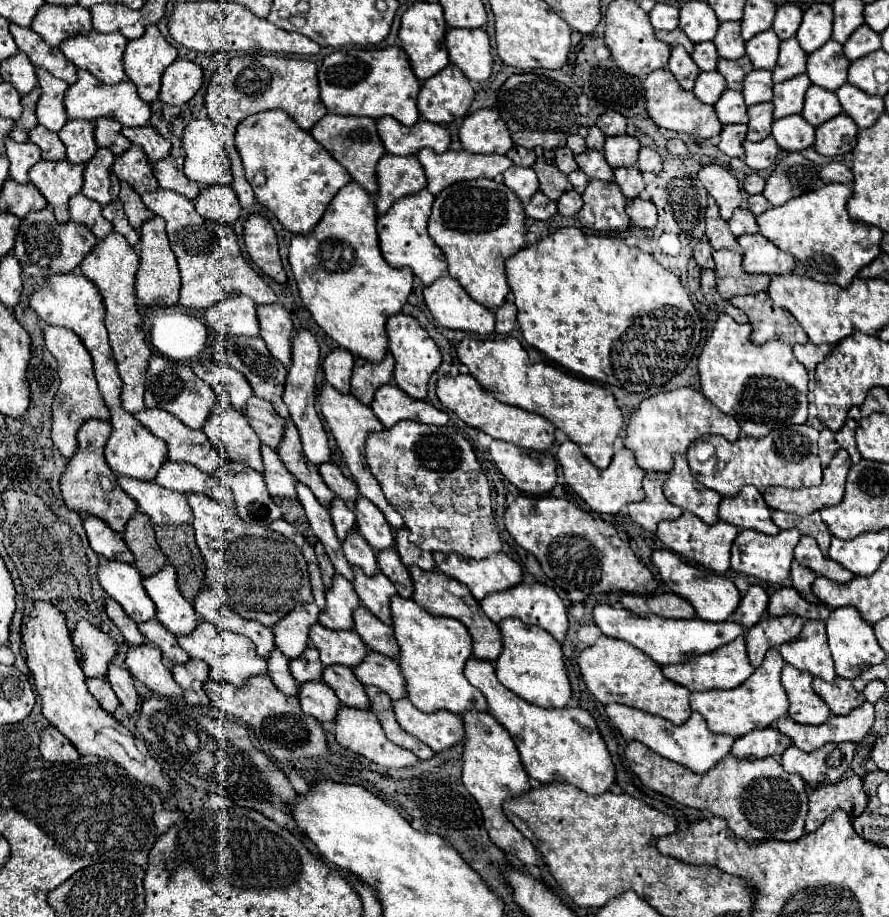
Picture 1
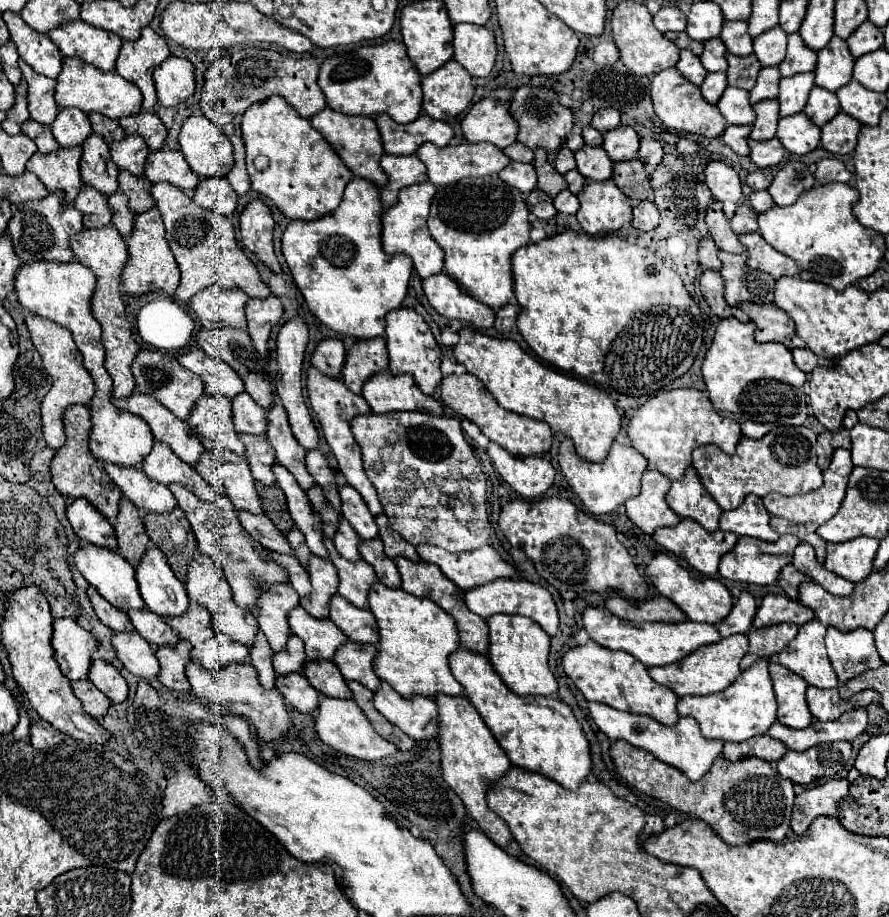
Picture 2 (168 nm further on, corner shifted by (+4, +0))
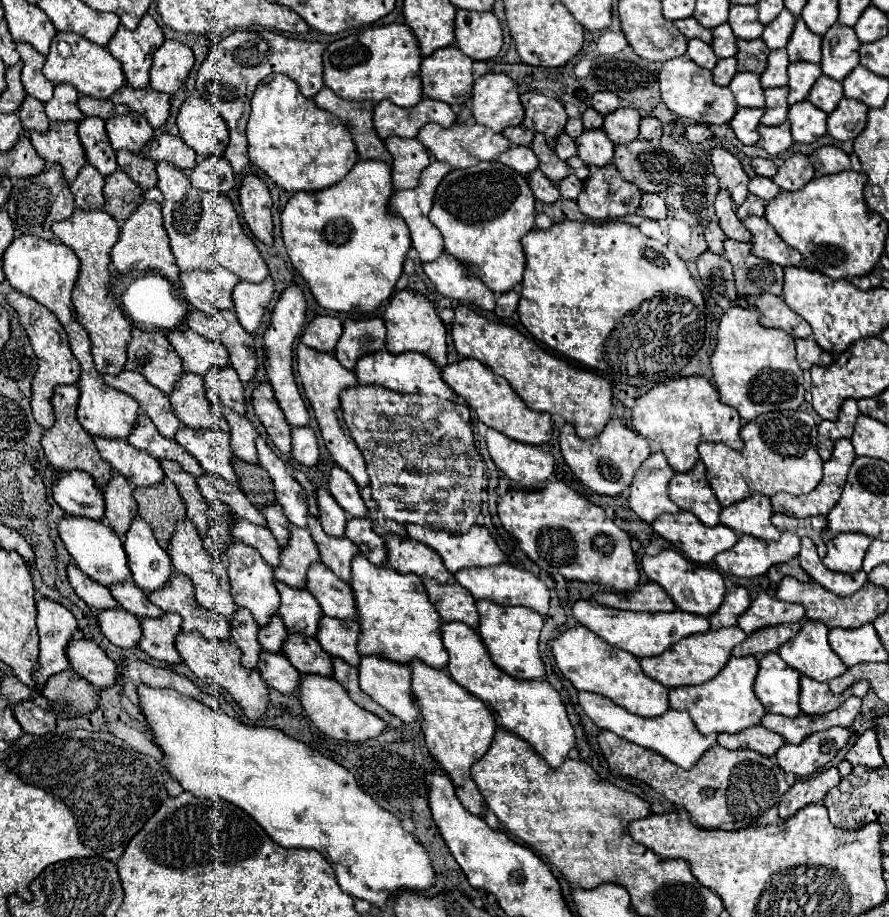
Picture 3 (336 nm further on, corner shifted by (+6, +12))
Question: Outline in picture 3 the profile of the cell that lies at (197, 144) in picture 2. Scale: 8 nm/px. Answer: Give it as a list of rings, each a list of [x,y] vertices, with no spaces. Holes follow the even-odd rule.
[[[201,97],[187,99],[177,115],[183,141],[199,155],[223,155],[229,143],[229,129],[223,117]]]

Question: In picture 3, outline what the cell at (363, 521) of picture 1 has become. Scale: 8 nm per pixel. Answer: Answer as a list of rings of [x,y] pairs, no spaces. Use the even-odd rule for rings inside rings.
[[[333,467],[329,477],[329,493],[347,511],[349,517],[367,517],[369,511],[359,495],[359,487],[355,485],[353,477],[345,473],[345,469]]]

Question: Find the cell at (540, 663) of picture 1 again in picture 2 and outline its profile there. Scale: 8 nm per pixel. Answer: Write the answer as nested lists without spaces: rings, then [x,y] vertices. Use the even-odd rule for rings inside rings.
[[[493,615],[489,625],[489,661],[503,683],[517,695],[553,695],[557,681],[549,671],[549,635],[523,615]]]

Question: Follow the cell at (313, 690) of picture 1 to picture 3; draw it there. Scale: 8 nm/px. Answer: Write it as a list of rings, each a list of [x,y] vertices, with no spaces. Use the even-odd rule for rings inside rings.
[[[261,651],[257,669],[261,671],[267,685],[279,693],[295,693],[299,689],[301,673],[281,653]]]

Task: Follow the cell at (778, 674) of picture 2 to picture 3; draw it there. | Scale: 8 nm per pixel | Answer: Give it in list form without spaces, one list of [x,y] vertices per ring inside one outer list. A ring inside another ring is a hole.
[[[767,653],[759,659],[759,673],[755,679],[755,695],[769,713],[795,717],[799,709],[801,673],[789,667],[779,653]]]

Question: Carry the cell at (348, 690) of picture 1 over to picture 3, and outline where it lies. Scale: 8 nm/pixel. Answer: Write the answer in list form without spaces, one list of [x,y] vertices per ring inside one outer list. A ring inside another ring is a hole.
[[[289,635],[283,643],[283,653],[299,673],[333,677],[333,657],[327,651],[323,651],[317,639]]]

